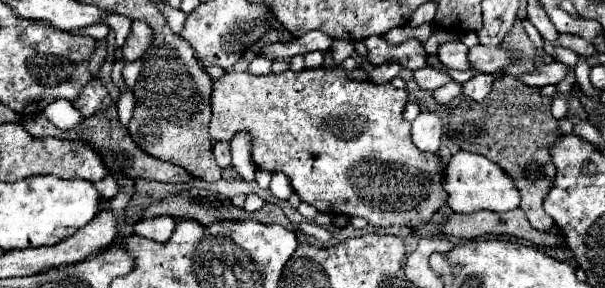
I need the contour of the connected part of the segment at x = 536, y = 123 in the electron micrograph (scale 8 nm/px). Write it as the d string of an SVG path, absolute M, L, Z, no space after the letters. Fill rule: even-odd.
M504 74L494 82L490 94L482 102L462 98L462 102L448 114L448 136L460 146L460 150L486 156L514 180L522 198L520 208L536 230L556 230L552 218L542 210L542 200L550 192L556 174L550 146L560 136L556 118L550 114L550 104L552 98L542 96L540 88L526 86L514 76Z

